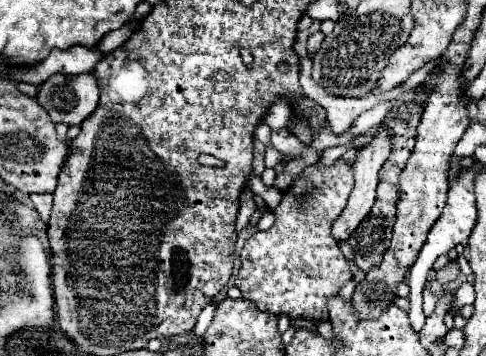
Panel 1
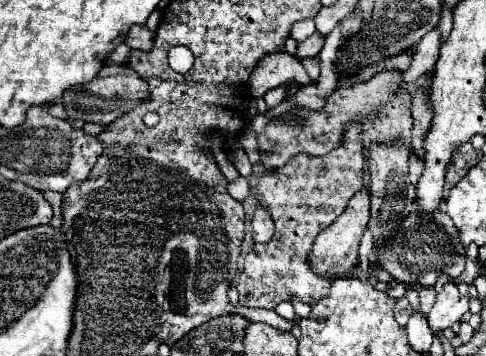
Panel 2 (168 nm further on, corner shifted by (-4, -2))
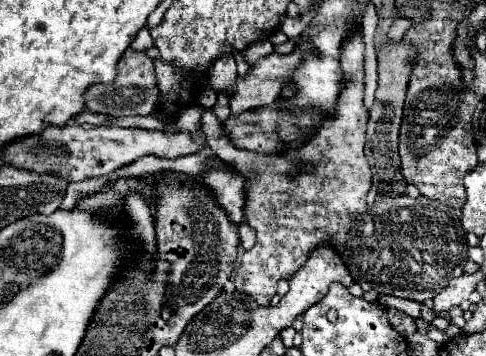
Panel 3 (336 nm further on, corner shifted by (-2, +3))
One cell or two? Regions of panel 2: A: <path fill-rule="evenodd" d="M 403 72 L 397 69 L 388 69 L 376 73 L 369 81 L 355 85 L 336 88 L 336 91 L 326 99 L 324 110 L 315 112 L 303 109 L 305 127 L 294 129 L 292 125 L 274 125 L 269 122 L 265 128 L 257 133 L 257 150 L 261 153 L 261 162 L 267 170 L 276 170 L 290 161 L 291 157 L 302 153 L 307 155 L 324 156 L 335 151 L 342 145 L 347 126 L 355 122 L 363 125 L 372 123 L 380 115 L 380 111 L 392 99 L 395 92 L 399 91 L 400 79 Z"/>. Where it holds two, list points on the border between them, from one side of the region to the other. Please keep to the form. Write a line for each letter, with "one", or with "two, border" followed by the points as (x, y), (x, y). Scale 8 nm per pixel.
A: one

